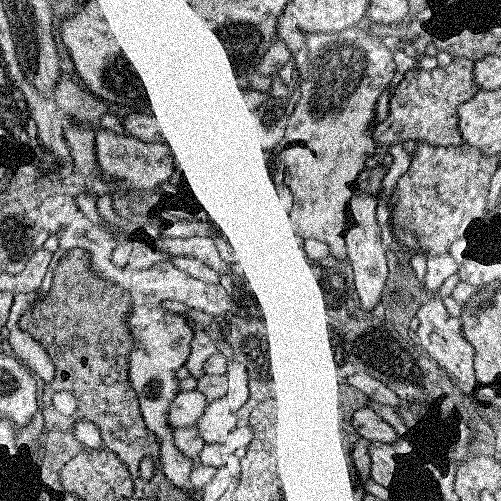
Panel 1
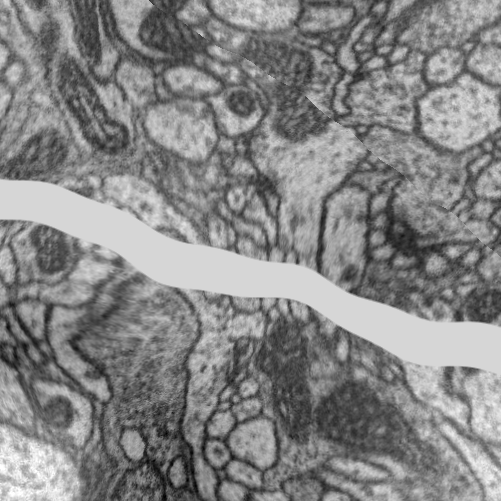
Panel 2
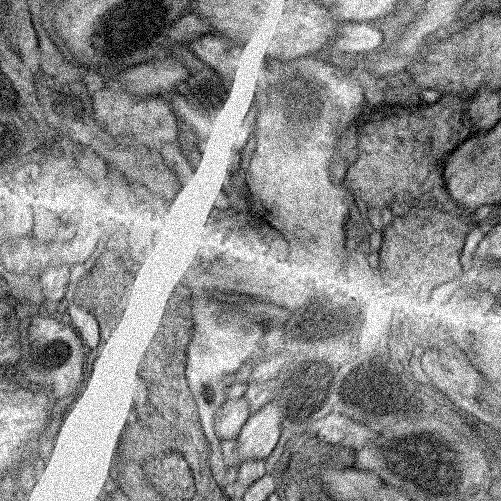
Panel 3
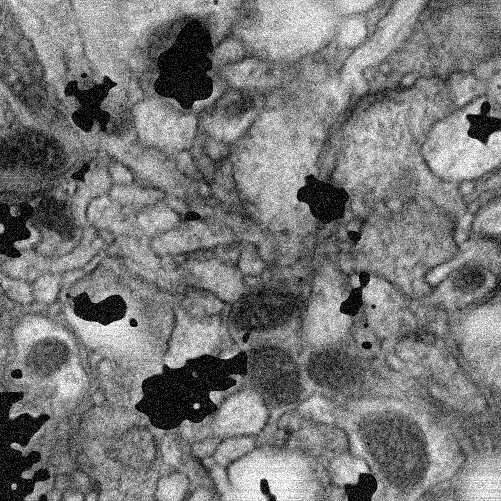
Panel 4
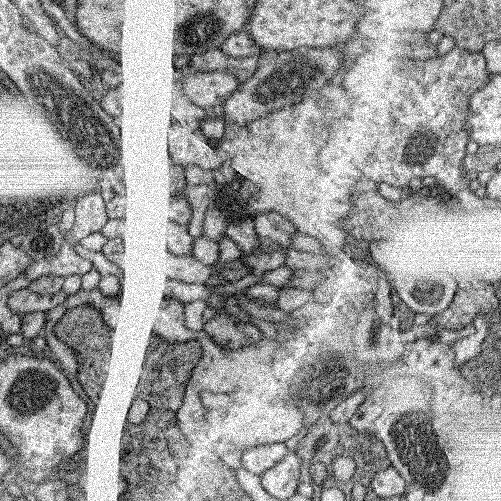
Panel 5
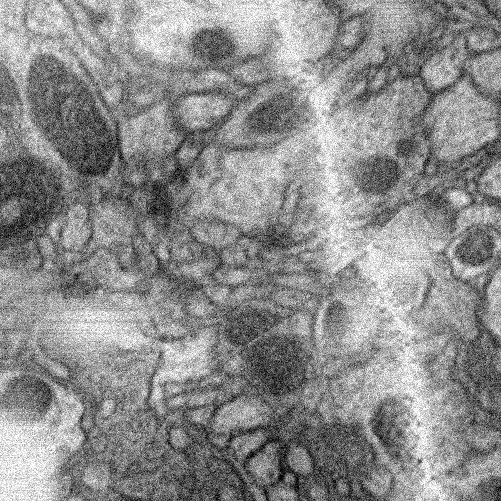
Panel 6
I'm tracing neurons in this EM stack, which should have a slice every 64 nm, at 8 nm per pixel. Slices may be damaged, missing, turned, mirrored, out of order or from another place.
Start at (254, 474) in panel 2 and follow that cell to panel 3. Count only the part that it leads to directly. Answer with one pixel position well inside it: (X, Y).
(247, 473)

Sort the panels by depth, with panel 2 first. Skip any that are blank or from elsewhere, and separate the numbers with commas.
2, 1, 3, 4, 5, 6

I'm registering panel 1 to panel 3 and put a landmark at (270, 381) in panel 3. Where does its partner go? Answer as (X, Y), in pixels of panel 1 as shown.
(217, 378)

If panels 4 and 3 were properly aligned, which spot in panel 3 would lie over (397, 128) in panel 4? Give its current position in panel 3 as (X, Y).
(418, 146)

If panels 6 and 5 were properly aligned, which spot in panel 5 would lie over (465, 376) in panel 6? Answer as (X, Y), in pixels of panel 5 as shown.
(480, 376)

